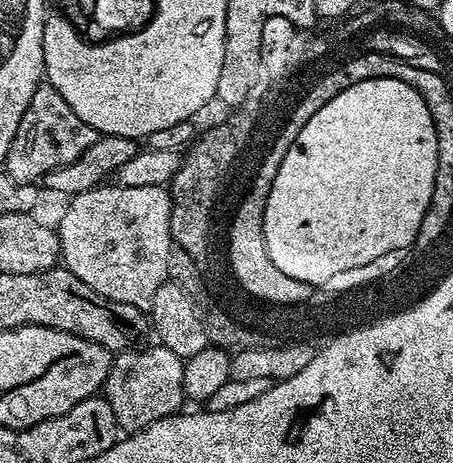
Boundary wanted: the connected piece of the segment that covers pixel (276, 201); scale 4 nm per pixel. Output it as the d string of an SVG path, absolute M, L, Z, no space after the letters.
M372 78L363 80L362 83L355 84L339 96L335 96L295 136L291 148L287 148L287 156L283 156L283 164L279 164L279 172L275 176L275 184L267 196L267 249L273 250L273 258L277 266L288 268L289 274L298 274L298 276L327 276L328 274L337 274L337 269L344 266L354 266L353 258L358 260L367 260L369 250L385 250L385 242L394 242L401 244L401 234L411 236L411 228L407 228L409 218L413 218L413 210L417 208L417 202L425 202L427 197L427 184L431 183L434 163L437 158L437 137L435 136L435 124L431 120L431 112L411 88L411 84L403 84L403 80L394 78Z

